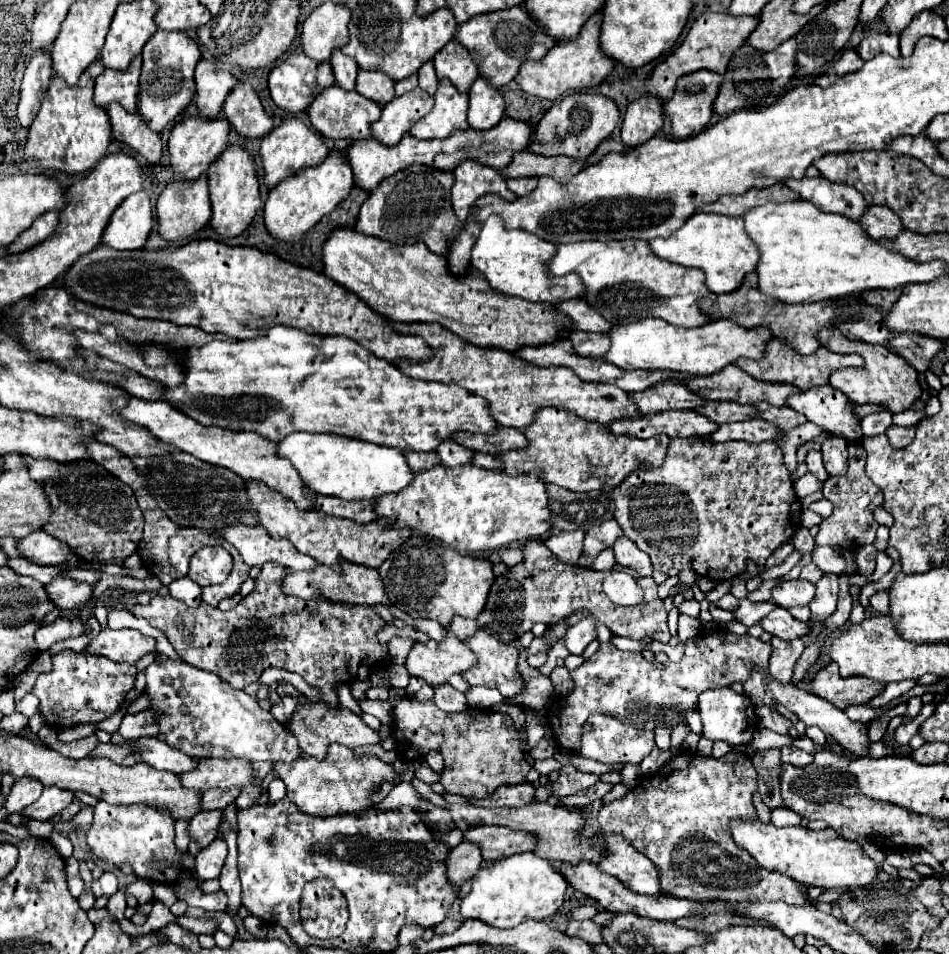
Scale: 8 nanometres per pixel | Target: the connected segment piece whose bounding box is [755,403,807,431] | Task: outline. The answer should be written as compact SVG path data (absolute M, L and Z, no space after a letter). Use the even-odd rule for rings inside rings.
M755 403L755 407L761 411L761 417L765 421L775 423L783 431L795 429L797 425L803 425L807 421L805 415L801 415L789 407L775 407L775 405L765 405L765 403Z

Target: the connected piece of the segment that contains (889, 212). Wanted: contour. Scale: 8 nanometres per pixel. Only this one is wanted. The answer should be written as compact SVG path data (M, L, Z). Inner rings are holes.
M873 205L859 221L865 225L865 231L873 239L893 239L905 229L897 213L893 213L893 209L889 207Z

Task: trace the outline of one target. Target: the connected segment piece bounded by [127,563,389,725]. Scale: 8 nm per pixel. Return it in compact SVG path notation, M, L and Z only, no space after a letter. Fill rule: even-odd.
M265 563L261 575L255 579L253 593L241 599L231 611L219 611L207 603L191 609L173 597L159 595L149 605L131 605L127 609L135 617L143 617L149 625L165 631L183 661L197 669L217 673L231 687L243 689L245 683L257 681L267 667L299 673L311 687L319 689L319 699L311 701L305 695L281 697L270 712L285 725L301 704L321 702L327 707L339 707L335 685L343 683L345 677L357 679L359 665L363 663L371 671L381 669L389 657L389 649L377 639L385 621L371 607L331 605L325 599L305 601L289 597L281 593L281 577L285 577L283 565Z

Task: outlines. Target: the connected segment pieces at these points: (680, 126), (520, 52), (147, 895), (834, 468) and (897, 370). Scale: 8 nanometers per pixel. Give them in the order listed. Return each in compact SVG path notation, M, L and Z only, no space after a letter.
M707 87L703 91L675 91L673 99L665 101L663 109L671 121L669 135L675 139L685 139L701 133L713 115L713 101L717 97L717 87Z
M509 7L505 11L477 15L457 27L455 39L475 55L473 59L479 67L479 75L485 77L485 81L489 81L489 85L493 85L495 89L505 87L509 81L513 81L523 61L543 59L545 53L555 45L555 39L551 39L523 7Z
M138 878L136 882L129 885L125 890L125 895L132 895L138 899L147 903L153 898L153 885L155 884L145 879Z
M827 437L823 441L823 463L829 475L845 475L847 441L843 441L841 437Z
M831 327L819 331L817 337L823 347L827 347L835 353L859 353L865 359L865 369L849 367L849 369L835 371L831 375L831 385L835 389L843 391L855 405L873 403L873 405L881 405L881 407L889 409L891 413L903 413L913 405L913 401L919 399L921 387L917 385L917 371L913 367L909 367L909 363L905 363L903 357L897 357L895 353L891 353L889 349L885 349L881 345L851 341L839 329L831 329Z

